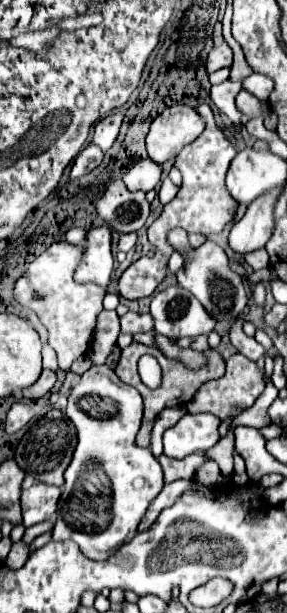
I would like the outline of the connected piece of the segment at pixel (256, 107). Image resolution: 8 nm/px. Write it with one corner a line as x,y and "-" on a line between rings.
242,89
236,97
236,107
248,115
248,117
258,117
260,115
260,99
256,99
250,91

